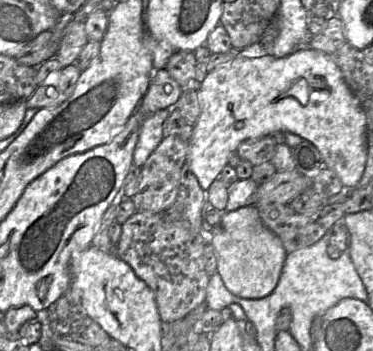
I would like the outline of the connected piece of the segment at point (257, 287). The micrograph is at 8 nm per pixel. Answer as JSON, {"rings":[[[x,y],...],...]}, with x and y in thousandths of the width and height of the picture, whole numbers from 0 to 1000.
{"rings":[[[684,584],[609,604],[560,670],[582,738],[582,778],[601,815],[630,843],[654,852],[713,846],[740,821],[769,718],[753,684],[705,638]]]}

